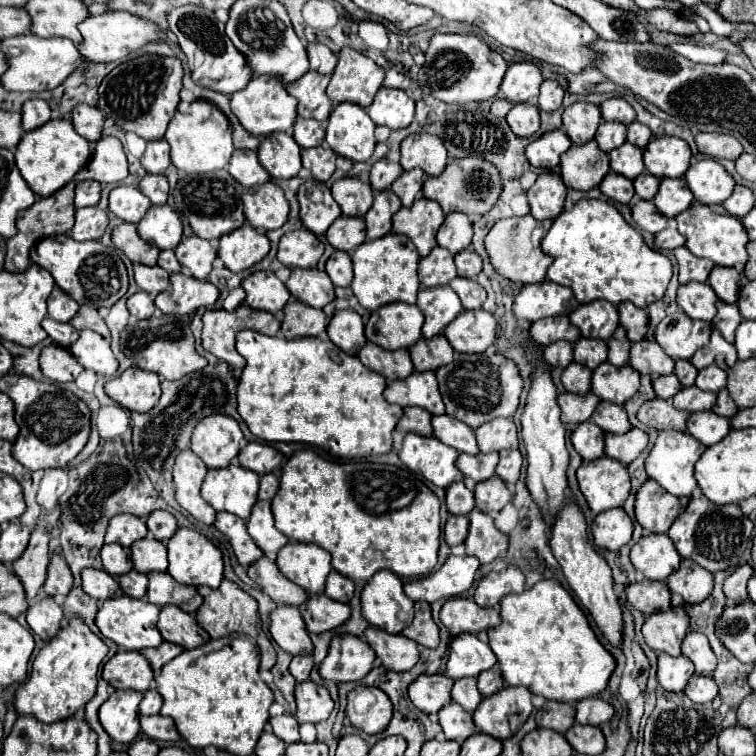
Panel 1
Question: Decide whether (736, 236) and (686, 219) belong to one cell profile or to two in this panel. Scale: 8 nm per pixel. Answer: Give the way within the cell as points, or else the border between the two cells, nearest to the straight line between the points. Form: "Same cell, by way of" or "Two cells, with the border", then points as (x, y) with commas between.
Same cell, by way of (711, 229)

